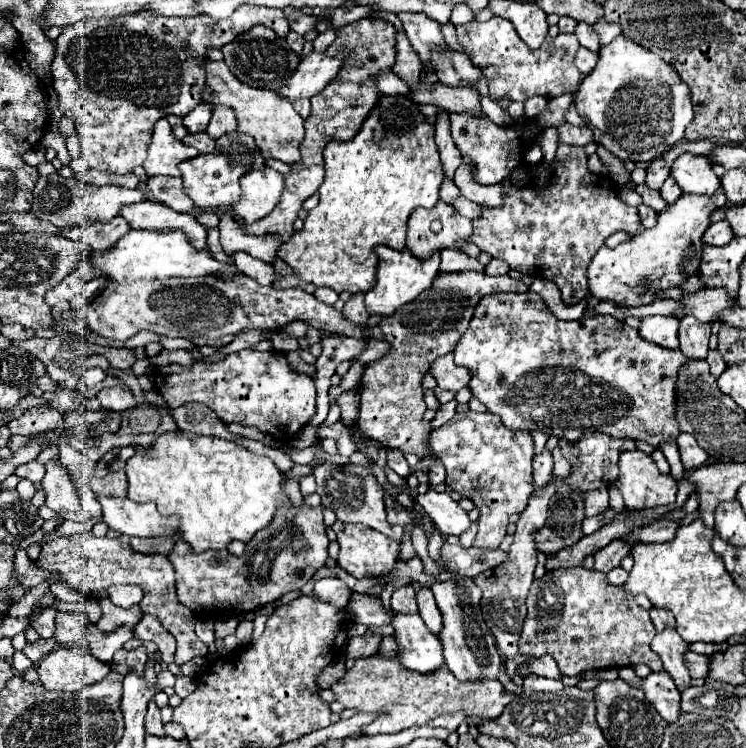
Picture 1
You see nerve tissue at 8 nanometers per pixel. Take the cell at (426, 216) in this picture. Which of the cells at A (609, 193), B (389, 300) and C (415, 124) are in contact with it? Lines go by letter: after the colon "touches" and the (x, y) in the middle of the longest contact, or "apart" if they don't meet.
A: touches (471, 230)
B: touches (417, 256)
C: touches (410, 215)

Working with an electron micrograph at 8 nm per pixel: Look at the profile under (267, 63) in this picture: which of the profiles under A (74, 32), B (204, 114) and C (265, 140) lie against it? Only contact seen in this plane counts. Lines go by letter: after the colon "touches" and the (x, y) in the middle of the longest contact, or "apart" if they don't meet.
A: touches (250, 28)
B: apart
C: touches (246, 83)

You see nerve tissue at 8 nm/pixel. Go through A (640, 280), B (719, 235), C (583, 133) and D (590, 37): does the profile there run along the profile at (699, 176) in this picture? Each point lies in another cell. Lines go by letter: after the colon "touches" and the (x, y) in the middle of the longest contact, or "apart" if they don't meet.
A: touches (703, 194)
B: apart
C: apart
D: apart

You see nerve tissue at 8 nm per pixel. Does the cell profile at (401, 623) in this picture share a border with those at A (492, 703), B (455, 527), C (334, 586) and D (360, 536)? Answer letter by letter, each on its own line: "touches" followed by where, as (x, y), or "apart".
A: touches (417, 670)
B: apart
C: apart
D: apart

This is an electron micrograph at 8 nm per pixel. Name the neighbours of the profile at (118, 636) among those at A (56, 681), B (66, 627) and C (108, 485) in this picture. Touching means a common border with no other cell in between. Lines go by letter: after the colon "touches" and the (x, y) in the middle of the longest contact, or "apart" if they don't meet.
A: touches (95, 656)
B: touches (83, 634)
C: apart

